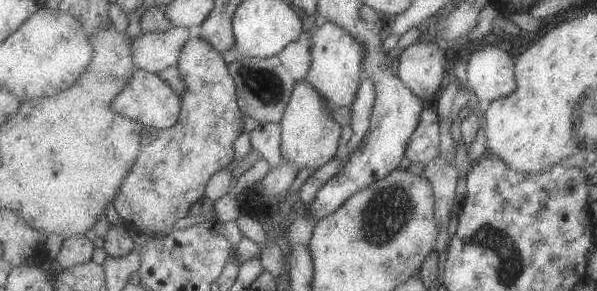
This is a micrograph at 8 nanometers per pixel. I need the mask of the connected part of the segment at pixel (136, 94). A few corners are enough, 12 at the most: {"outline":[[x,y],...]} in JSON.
{"outline":[[139,68],[115,112],[159,130],[180,121],[183,97]]}

